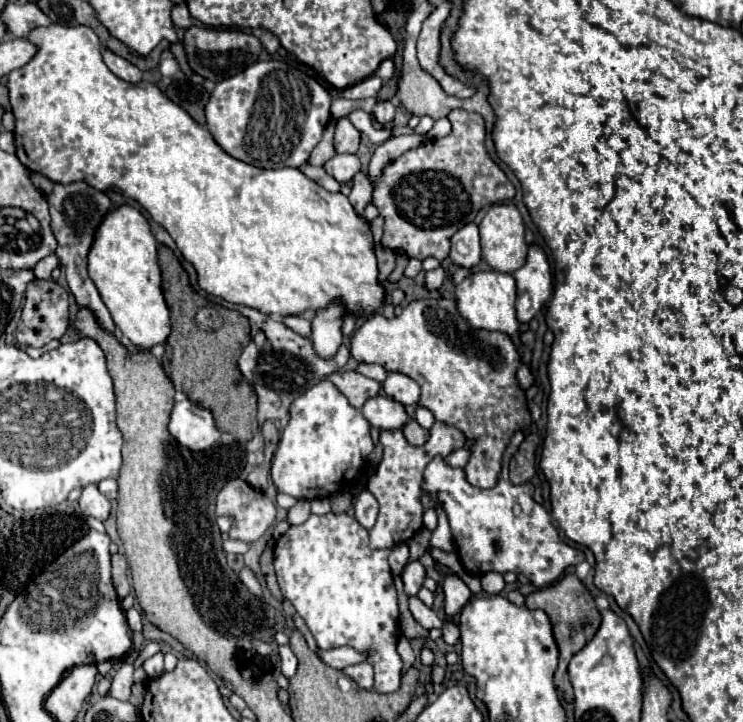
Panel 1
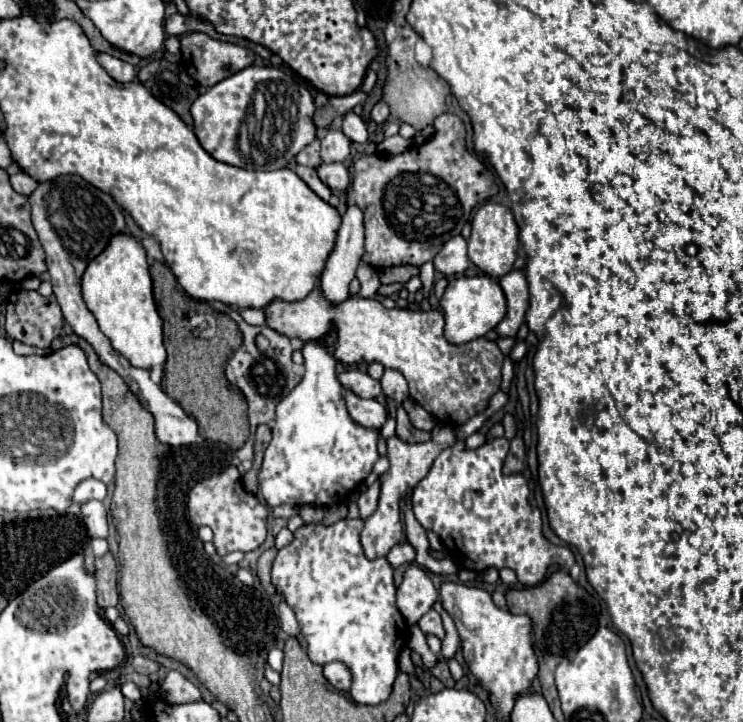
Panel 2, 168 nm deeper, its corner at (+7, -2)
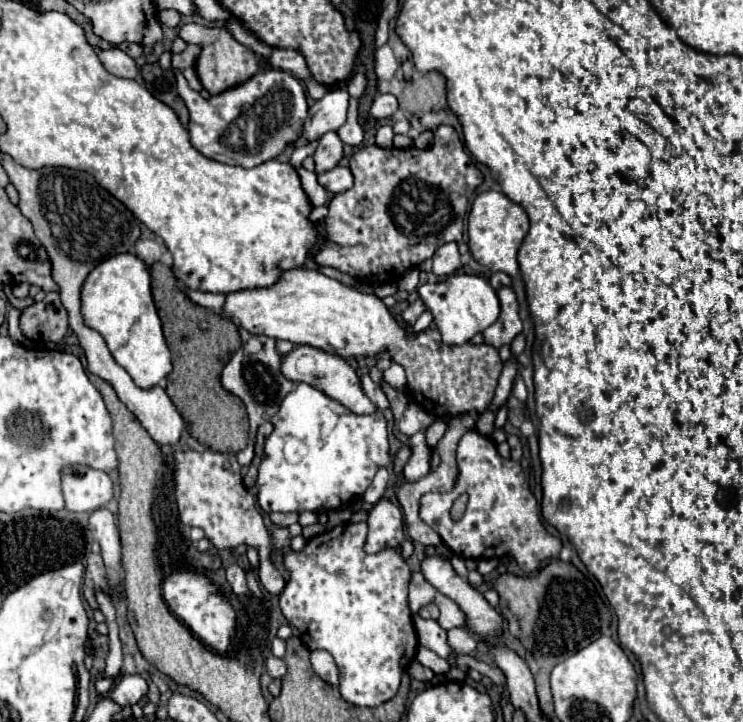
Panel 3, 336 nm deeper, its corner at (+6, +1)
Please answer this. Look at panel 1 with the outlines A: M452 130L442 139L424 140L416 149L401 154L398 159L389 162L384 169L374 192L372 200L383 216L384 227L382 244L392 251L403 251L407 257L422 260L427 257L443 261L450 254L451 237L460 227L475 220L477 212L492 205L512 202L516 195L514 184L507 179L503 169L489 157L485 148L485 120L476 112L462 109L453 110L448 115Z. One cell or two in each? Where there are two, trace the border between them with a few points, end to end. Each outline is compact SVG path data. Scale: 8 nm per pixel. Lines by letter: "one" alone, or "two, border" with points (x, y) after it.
A: one

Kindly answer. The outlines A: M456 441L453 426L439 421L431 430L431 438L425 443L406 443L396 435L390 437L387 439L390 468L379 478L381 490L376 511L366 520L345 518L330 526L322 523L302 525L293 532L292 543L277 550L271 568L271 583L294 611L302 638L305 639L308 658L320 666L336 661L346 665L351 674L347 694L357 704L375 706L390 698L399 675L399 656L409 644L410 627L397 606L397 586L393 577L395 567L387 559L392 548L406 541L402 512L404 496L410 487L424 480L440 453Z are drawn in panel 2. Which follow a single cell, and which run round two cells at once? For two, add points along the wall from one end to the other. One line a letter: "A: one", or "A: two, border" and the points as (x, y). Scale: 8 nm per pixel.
A: two, border (364, 520), (359, 535), (359, 543), (363, 553), (370, 559), (386, 556)

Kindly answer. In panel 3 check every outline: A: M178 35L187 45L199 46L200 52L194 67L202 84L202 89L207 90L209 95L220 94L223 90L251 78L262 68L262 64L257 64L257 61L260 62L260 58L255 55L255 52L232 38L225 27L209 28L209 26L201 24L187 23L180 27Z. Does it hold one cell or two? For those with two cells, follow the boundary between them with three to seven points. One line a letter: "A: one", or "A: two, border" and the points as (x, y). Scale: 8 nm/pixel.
A: one

